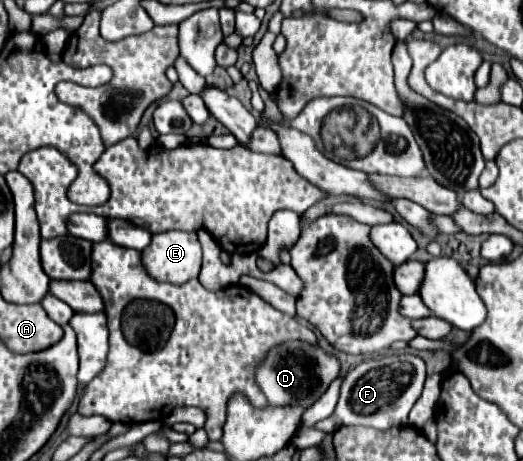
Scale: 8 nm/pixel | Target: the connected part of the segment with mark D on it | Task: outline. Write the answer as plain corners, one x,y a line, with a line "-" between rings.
285,341
265,355
255,369
255,383
267,397
269,407
303,407
309,409
327,391
331,381
339,377
339,359
321,345
305,341

